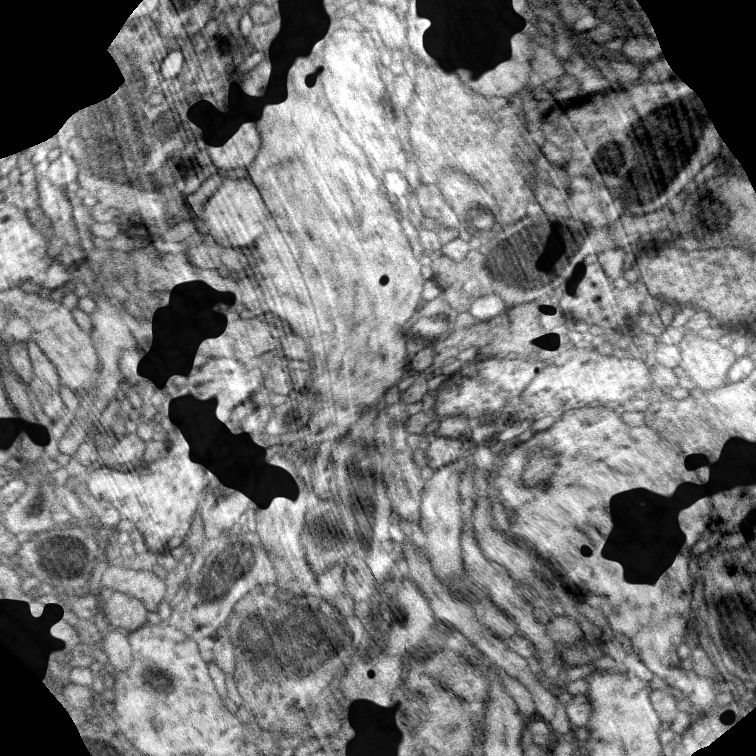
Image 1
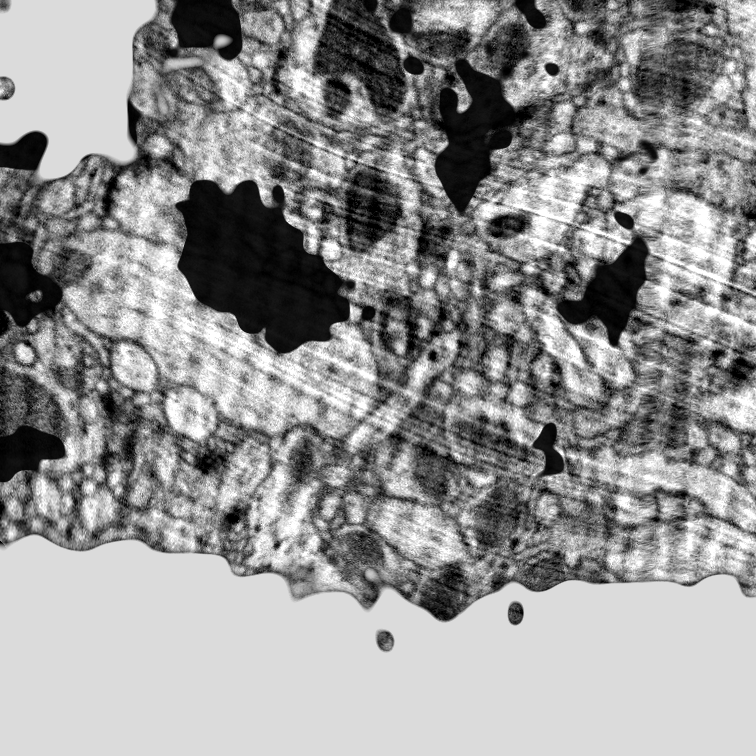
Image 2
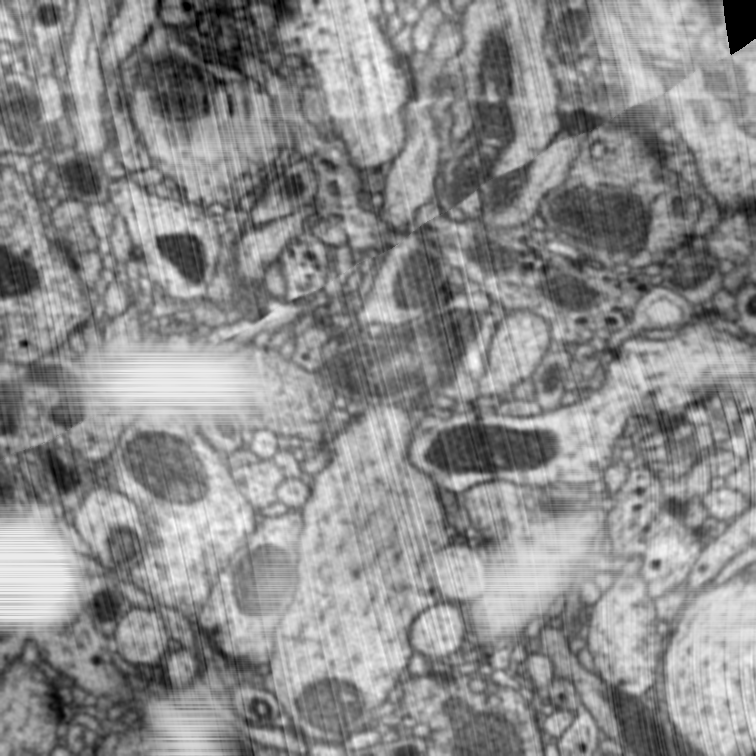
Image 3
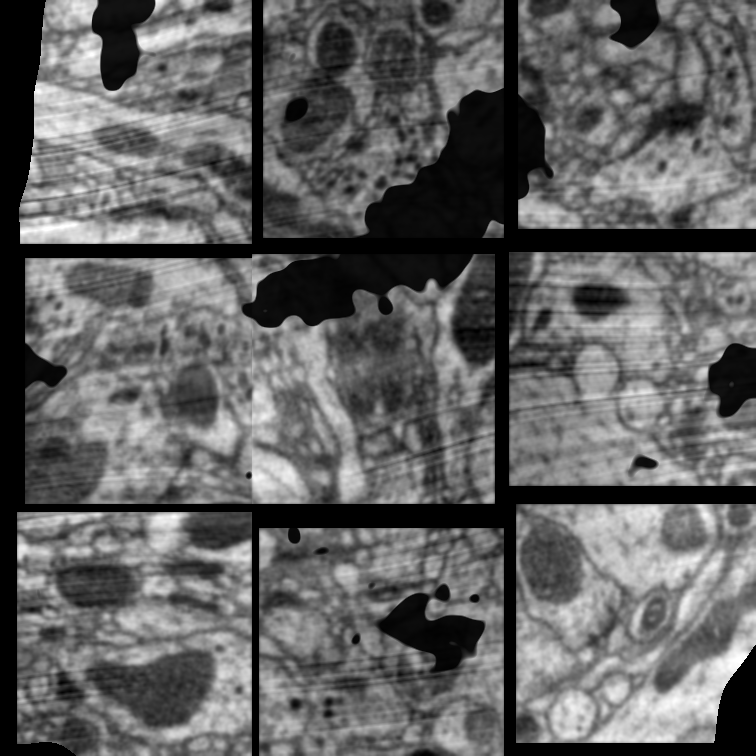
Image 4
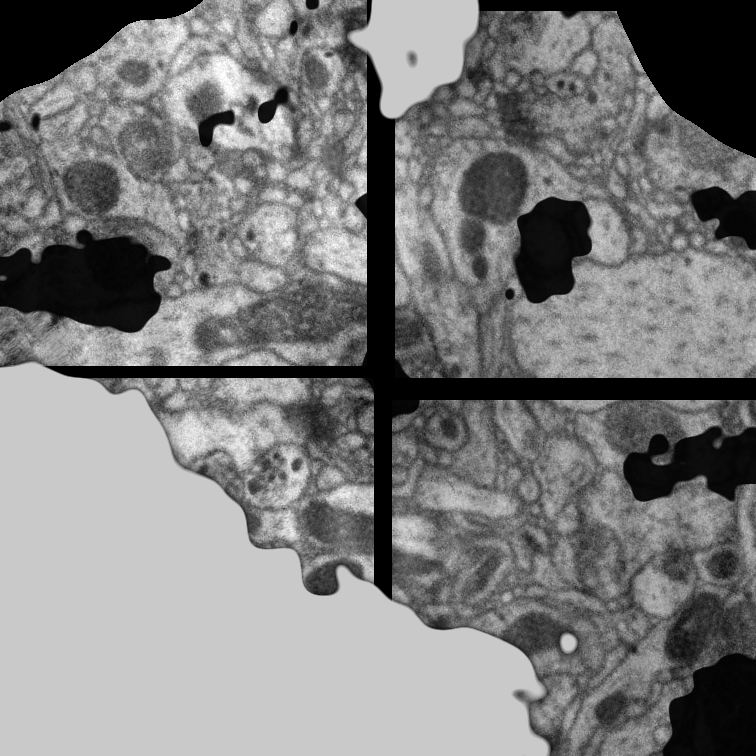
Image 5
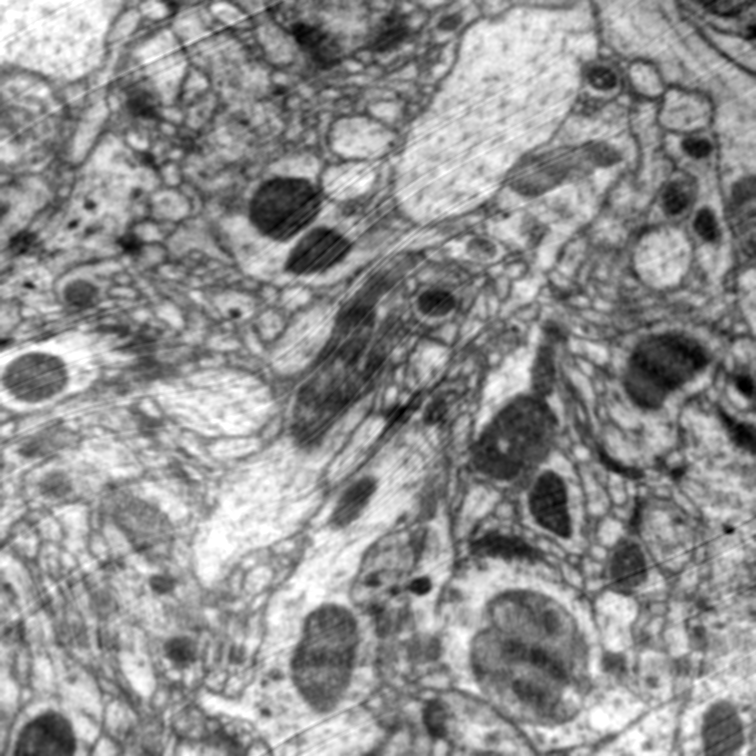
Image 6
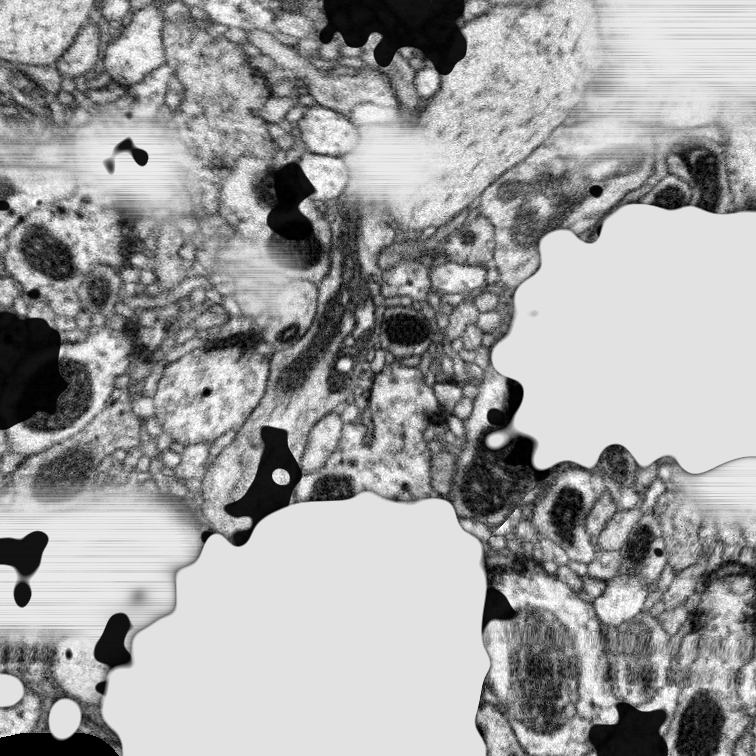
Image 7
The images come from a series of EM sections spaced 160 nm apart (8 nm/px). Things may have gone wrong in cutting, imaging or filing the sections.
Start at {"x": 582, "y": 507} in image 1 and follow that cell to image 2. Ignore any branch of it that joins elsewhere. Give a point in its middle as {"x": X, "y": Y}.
{"x": 672, "y": 250}

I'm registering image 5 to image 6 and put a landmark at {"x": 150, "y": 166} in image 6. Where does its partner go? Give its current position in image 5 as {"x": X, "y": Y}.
{"x": 476, "y": 74}

